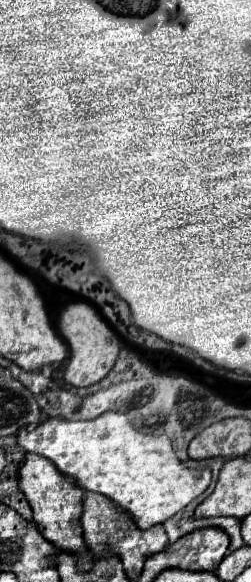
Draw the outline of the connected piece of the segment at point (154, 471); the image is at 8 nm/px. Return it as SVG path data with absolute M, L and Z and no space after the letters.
M104 413L92 421L44 419L34 431L20 429L16 437L22 449L50 459L56 469L74 479L78 487L102 493L116 503L118 509L130 513L138 529L164 523L210 485L208 469L184 467L168 437L138 433L124 413Z

